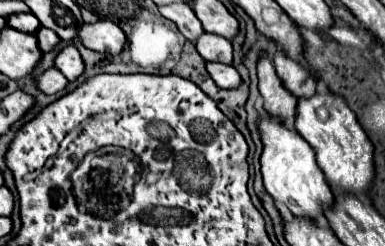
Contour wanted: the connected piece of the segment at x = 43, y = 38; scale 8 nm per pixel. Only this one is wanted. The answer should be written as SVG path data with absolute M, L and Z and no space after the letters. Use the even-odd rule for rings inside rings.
M40 27L36 31L36 39L38 39L38 47L42 53L54 49L56 43L60 41L60 37L56 37L56 33L52 33L52 29L46 29L46 27Z

